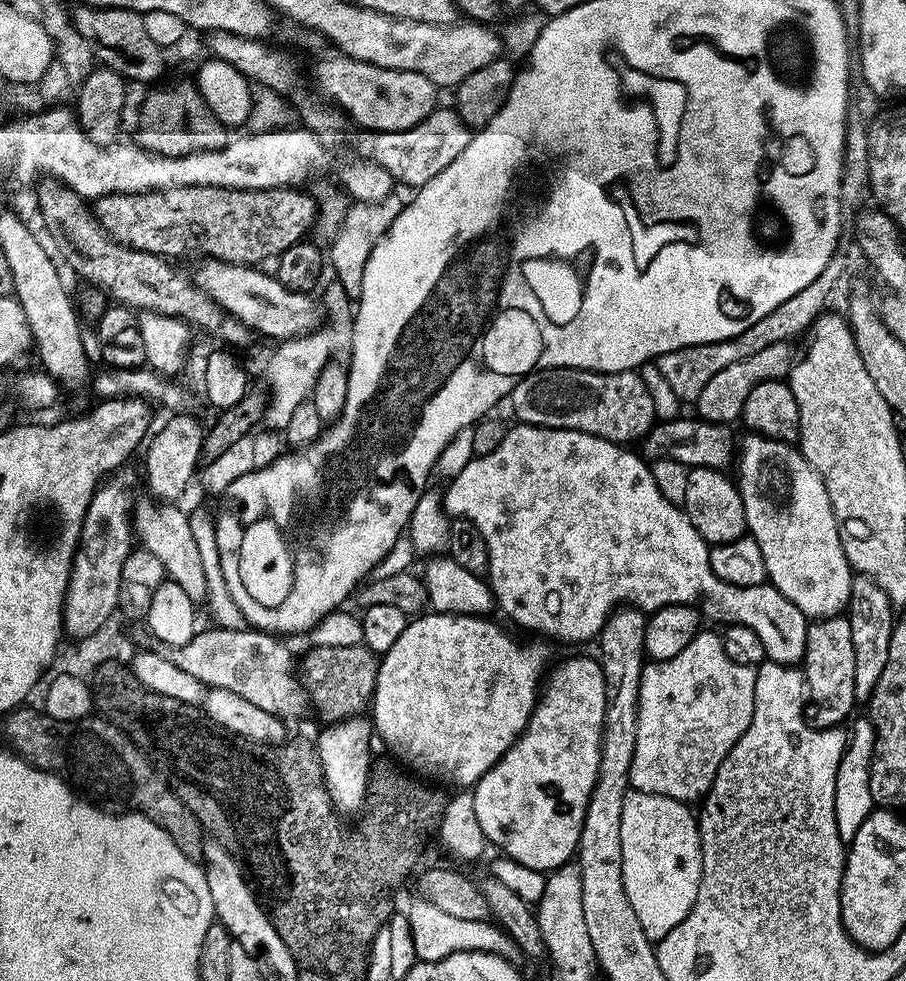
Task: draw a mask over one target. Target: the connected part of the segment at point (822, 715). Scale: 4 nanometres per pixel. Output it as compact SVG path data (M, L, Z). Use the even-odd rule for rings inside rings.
M832 614L808 625L808 641L802 671L810 704L816 707L810 723L814 728L838 728L849 723L848 715L856 708L858 693L854 678L854 634L847 615Z

